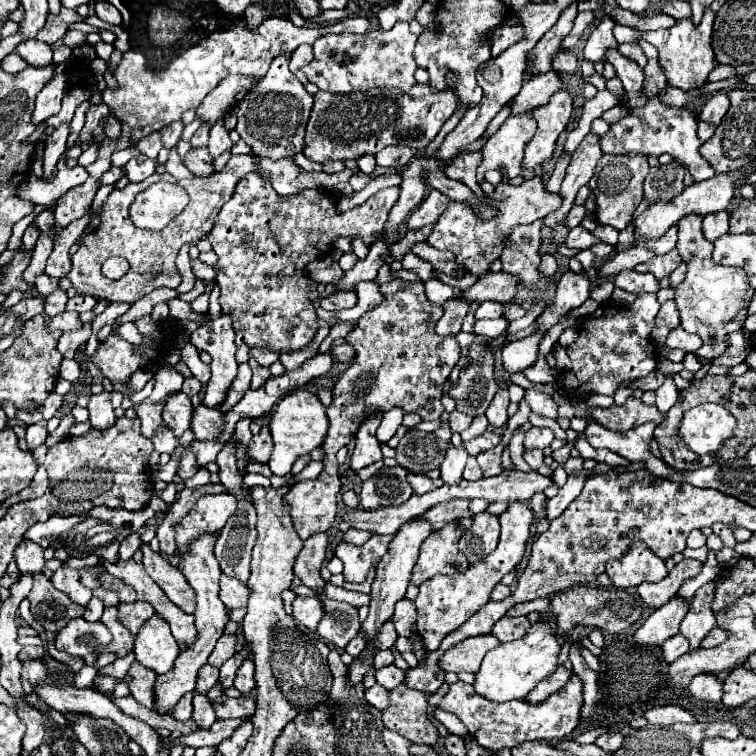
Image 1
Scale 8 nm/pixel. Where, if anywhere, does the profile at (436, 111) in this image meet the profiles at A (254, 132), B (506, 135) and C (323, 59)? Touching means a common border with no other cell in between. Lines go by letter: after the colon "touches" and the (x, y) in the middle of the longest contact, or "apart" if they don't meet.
A: touches (307, 124)
B: apart
C: touches (368, 89)

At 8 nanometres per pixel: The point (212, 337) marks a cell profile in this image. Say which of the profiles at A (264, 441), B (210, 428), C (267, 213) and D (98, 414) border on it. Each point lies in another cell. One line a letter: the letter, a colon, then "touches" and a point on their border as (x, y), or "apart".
A: apart
B: touches (208, 405)
C: touches (232, 326)
D: apart

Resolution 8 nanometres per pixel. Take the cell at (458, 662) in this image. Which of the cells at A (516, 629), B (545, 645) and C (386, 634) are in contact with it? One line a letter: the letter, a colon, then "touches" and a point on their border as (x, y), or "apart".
A: touches (496, 637)
B: touches (484, 655)
C: apart

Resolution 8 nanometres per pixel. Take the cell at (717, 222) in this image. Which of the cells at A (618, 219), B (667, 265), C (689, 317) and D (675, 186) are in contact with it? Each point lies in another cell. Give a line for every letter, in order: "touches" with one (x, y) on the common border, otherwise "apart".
A: apart
B: apart
C: touches (703, 232)
D: apart

